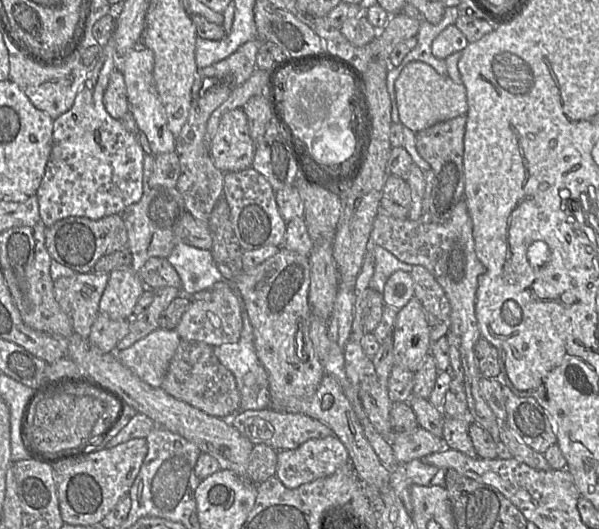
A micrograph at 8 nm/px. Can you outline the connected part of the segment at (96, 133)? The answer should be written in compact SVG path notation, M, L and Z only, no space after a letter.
M112 32L112 36L110 37L108 43L102 49L102 53L97 65L95 66L94 70L86 80L81 90L78 92L73 103L73 106L71 107L70 110L68 110L67 112L65 112L64 114L62 114L53 121L52 150L48 162L46 164L43 179L36 192L36 197L38 199L39 204L40 220L47 228L51 227L57 221L71 216L85 217L91 220L99 220L103 217L110 216L113 214L121 214L126 207L138 202L143 195L143 159L145 153L143 152L143 149L141 148L141 145L139 143L138 134L130 133L128 130L124 128L124 126L119 120L112 118L107 112L103 102L105 90L108 86L110 75L114 69L115 69L115 42L113 39Z

